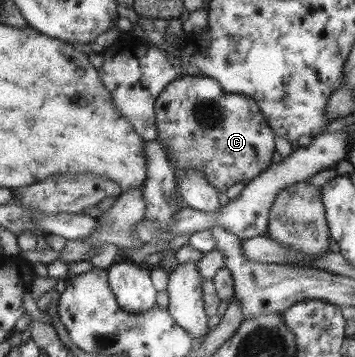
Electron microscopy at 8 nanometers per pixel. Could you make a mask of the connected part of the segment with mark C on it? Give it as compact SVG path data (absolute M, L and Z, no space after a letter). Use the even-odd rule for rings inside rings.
M185 73L170 81L154 105L155 140L167 149L170 166L176 171L192 167L202 172L206 182L219 193L235 183L244 186L265 171L275 151L272 129L265 123L265 116L259 113L255 100L247 98L245 107L245 98L243 94L224 92L217 81L206 75Z

